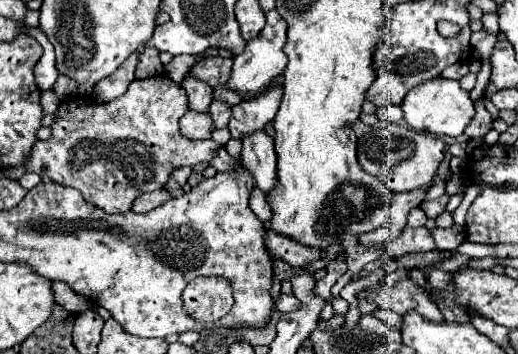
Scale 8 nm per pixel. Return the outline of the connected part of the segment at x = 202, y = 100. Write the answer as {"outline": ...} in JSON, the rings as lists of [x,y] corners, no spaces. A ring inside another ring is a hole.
{"outline":[[[185,76],[183,88],[189,98],[189,110],[207,114],[211,102],[213,102],[213,90],[205,82],[199,82],[197,78],[191,78],[191,76]]]}

